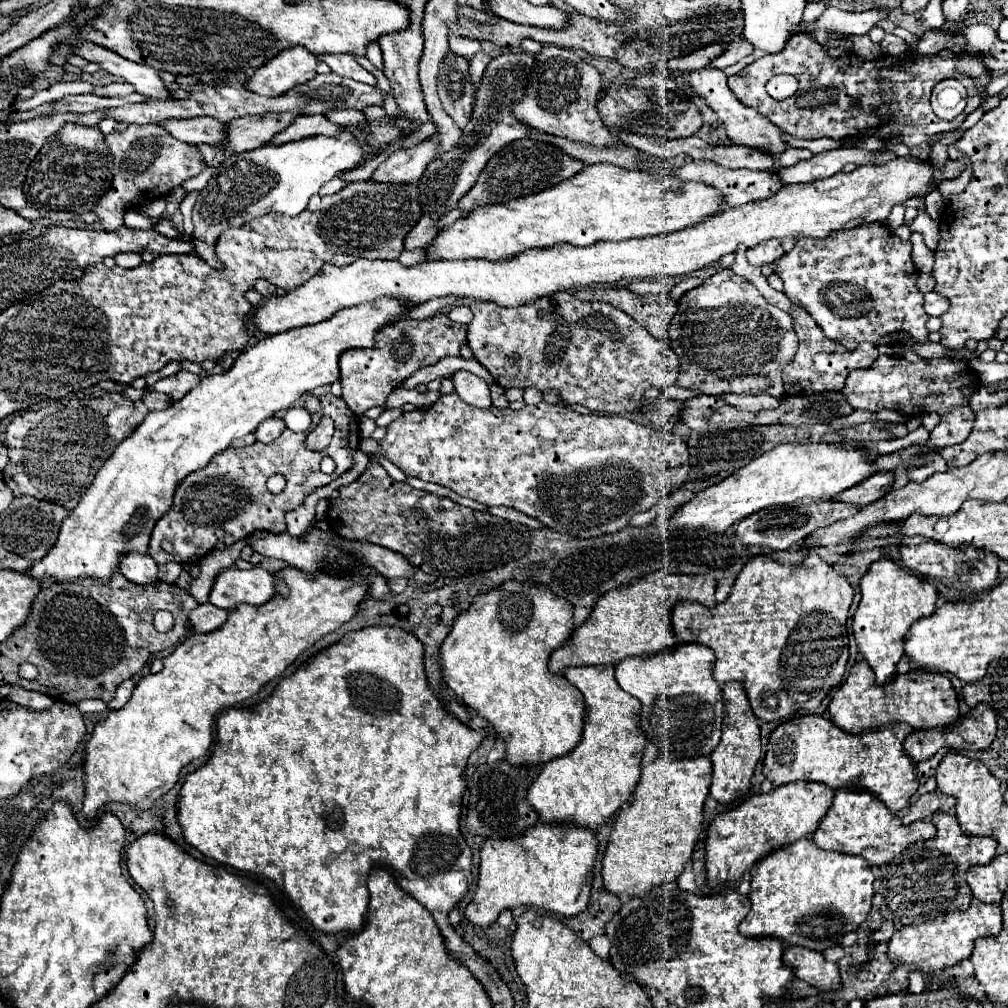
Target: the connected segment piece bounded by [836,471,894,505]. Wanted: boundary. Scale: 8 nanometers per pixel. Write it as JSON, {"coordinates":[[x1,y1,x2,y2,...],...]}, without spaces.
{"coordinates":[[882,471,876,473,872,477,868,477,866,481,862,481,856,487,850,487,848,491,840,493,836,499,842,503,860,503,860,505,868,505,880,497,884,497,894,483,894,471]]}

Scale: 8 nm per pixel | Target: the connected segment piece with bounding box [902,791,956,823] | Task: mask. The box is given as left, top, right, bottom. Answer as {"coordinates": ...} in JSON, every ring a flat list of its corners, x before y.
{"coordinates":[[938,791,934,793,926,793,922,795,914,805,910,805,902,817,904,823,912,823,912,821,926,821,930,819,936,811,946,811,946,813,954,813,954,805,956,799,952,795,942,795]]}

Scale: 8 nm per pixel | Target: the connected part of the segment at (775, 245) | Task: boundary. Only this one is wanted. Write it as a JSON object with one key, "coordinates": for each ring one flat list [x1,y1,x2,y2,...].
{"coordinates":[[764,241,760,245,754,245,750,249,746,249,746,259,756,265,756,267,764,267,774,263,776,259,780,259,784,255,784,249,780,245,780,241]]}

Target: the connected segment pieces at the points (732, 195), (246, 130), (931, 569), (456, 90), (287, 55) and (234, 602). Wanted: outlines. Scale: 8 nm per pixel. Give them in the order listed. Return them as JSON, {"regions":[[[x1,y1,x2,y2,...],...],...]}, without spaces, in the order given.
{"regions":[[[692,161,674,173,684,181,700,181,724,191,724,199,730,207,768,199,768,195,774,195,780,189,780,181,770,171,732,171,712,161]],[[272,113,272,115,252,115,238,117,228,123,228,137,224,149,230,153,252,151,268,143,272,135,278,135,296,115,292,113]],[[908,537,902,539,900,545,900,559,906,569,920,577,936,577,942,583,964,591,964,593,982,593,990,587,996,585,998,581,998,557,994,553,988,553,984,549,974,549,974,547,964,547,964,549,954,549,954,547,944,547,942,543,936,543,932,539,922,539,922,537]],[[448,53,438,75,438,97,444,111,458,123,458,127,464,127,470,121,474,91,476,87,470,81,468,59]],[[292,47,258,67,244,87,256,95,284,95,296,85,308,83,316,75,316,57,304,47]],[[236,567,224,569,210,591,210,603,232,611,242,603,262,605,272,599,276,593,288,595,288,587,284,581,276,581,272,573,262,567,252,567,248,571,240,571]]]}

